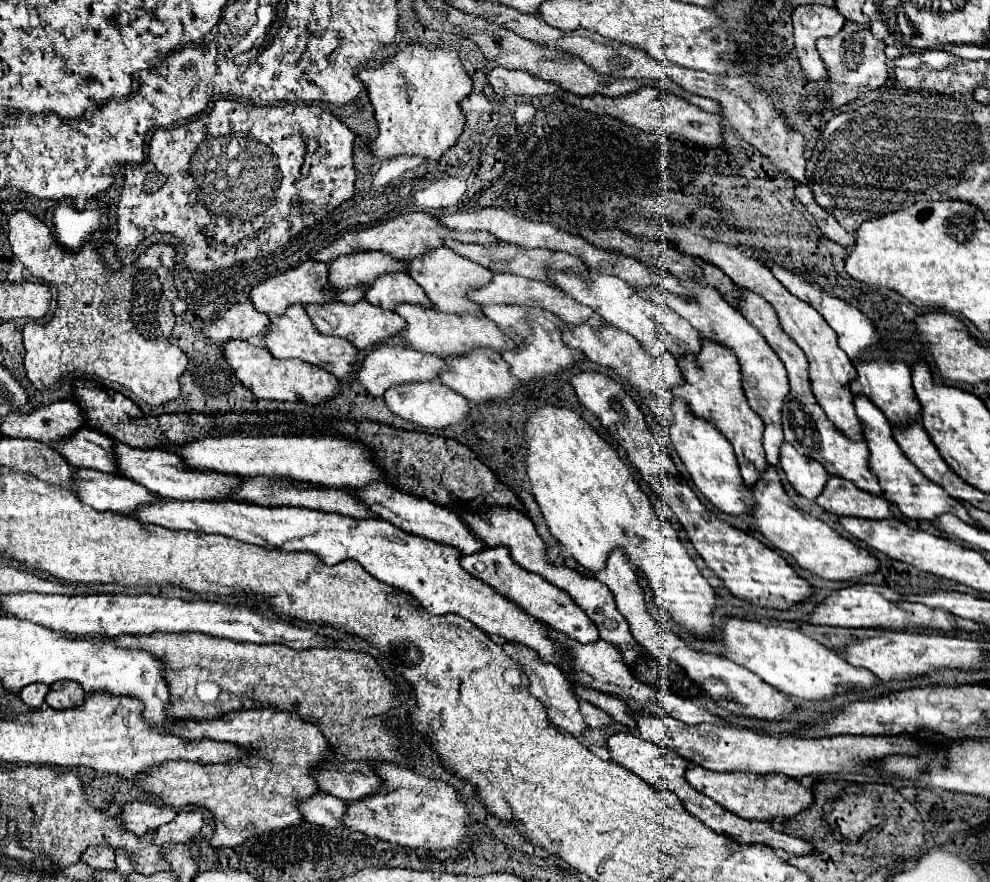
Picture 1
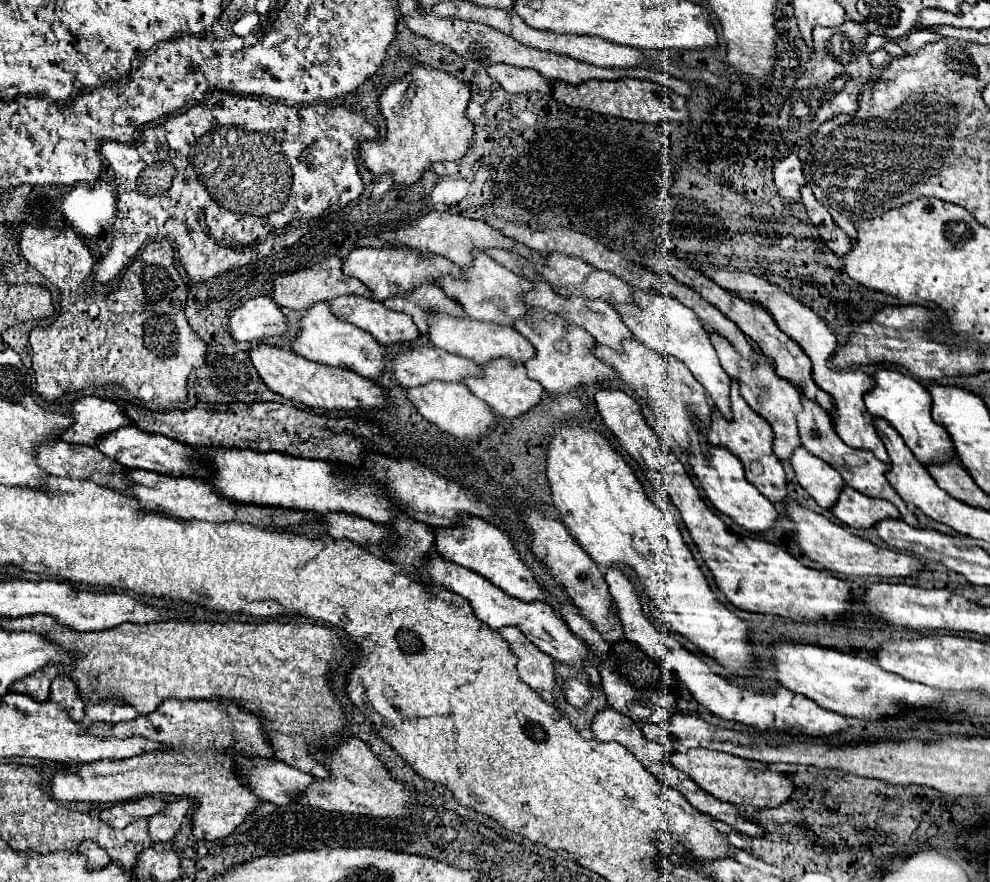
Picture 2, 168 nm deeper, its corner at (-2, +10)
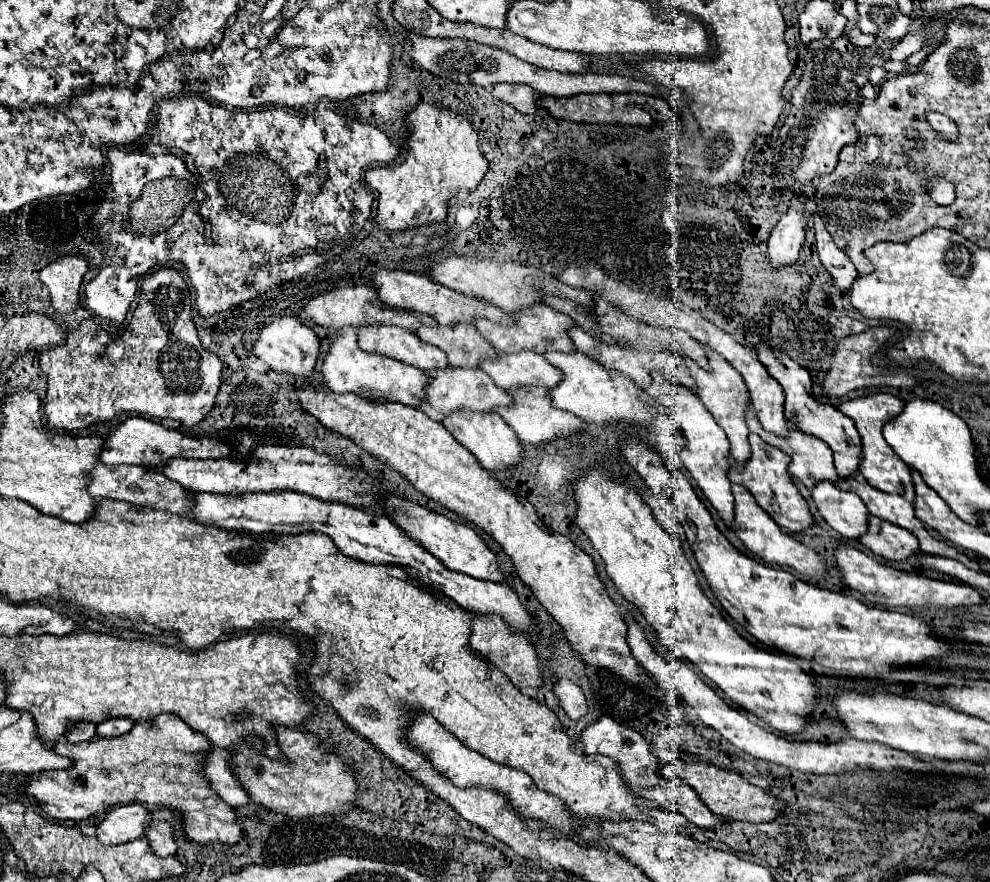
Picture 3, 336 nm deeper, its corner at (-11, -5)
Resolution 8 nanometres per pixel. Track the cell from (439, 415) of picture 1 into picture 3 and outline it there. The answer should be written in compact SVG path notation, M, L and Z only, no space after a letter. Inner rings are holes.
M454 412L450 416L444 418L442 422L446 426L446 430L464 446L468 448L476 460L480 462L480 466L488 472L496 472L496 470L506 470L506 468L514 468L520 464L522 460L522 444L516 436L516 432L496 414L478 414L478 412Z

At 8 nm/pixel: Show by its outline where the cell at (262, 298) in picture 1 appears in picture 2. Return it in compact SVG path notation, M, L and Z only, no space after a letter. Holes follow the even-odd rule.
M335 255L323 259L321 263L315 263L307 269L279 275L273 281L273 301L279 307L287 307L287 309L305 311L317 301L329 301L329 299L335 299L339 295L367 295L367 287L361 285L361 281L357 281L353 277L345 277L345 273L341 271L341 259Z

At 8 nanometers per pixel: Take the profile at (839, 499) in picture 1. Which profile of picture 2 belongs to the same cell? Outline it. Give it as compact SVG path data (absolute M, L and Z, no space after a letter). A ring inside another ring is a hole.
M843 485L835 505L831 507L831 513L845 525L863 527L863 529L873 527L881 519L899 517L899 511L893 503L889 503L885 499L865 497L863 493L849 489L849 485Z

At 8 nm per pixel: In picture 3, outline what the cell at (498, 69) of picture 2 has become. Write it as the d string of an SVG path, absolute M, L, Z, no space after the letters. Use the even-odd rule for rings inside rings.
M498 84L492 88L492 96L500 102L514 106L522 114L544 114L544 110L536 108L534 90L530 86L514 86L514 84Z

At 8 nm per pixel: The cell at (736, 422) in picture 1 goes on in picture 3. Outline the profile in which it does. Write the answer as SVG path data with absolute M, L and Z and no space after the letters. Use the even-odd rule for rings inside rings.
M750 434L750 446L752 446L752 456L750 460L744 464L744 468L730 468L730 482L732 484L742 484L746 490L750 490L750 494L754 496L754 500L758 502L758 506L770 514L770 518L780 526L786 528L788 532L804 532L806 528L814 526L814 516L810 514L810 508L806 504L806 500L802 498L802 494L798 492L798 488L794 486L790 474L788 474L788 464L790 464L790 456L786 456L782 450L766 444L760 436Z

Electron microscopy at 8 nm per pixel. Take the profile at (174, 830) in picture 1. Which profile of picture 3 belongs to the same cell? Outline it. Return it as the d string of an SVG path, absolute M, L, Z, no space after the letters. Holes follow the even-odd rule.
M162 808L160 810L160 818L154 822L154 812L150 812L152 822L148 824L148 828L144 830L144 836L150 842L150 848L156 852L156 856L172 856L176 854L176 840L174 840L174 822L176 816L172 810Z

